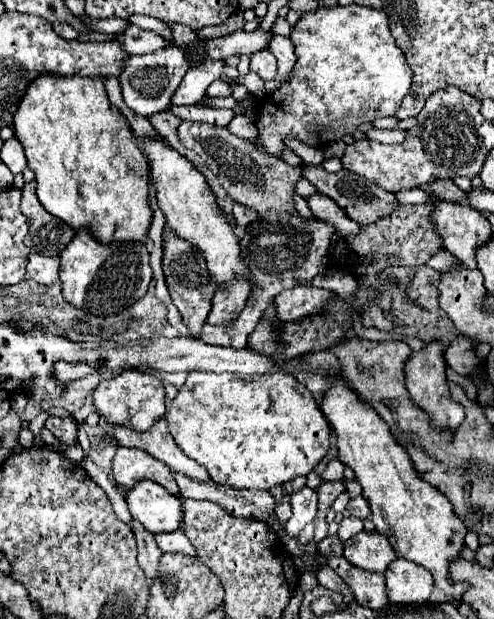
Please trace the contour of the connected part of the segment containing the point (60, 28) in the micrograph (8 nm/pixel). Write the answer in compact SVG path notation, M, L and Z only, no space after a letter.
M54 22L52 24L54 26L54 30L64 38L64 40L74 40L74 38L78 38L78 32L70 26L70 24L64 24L64 22Z

